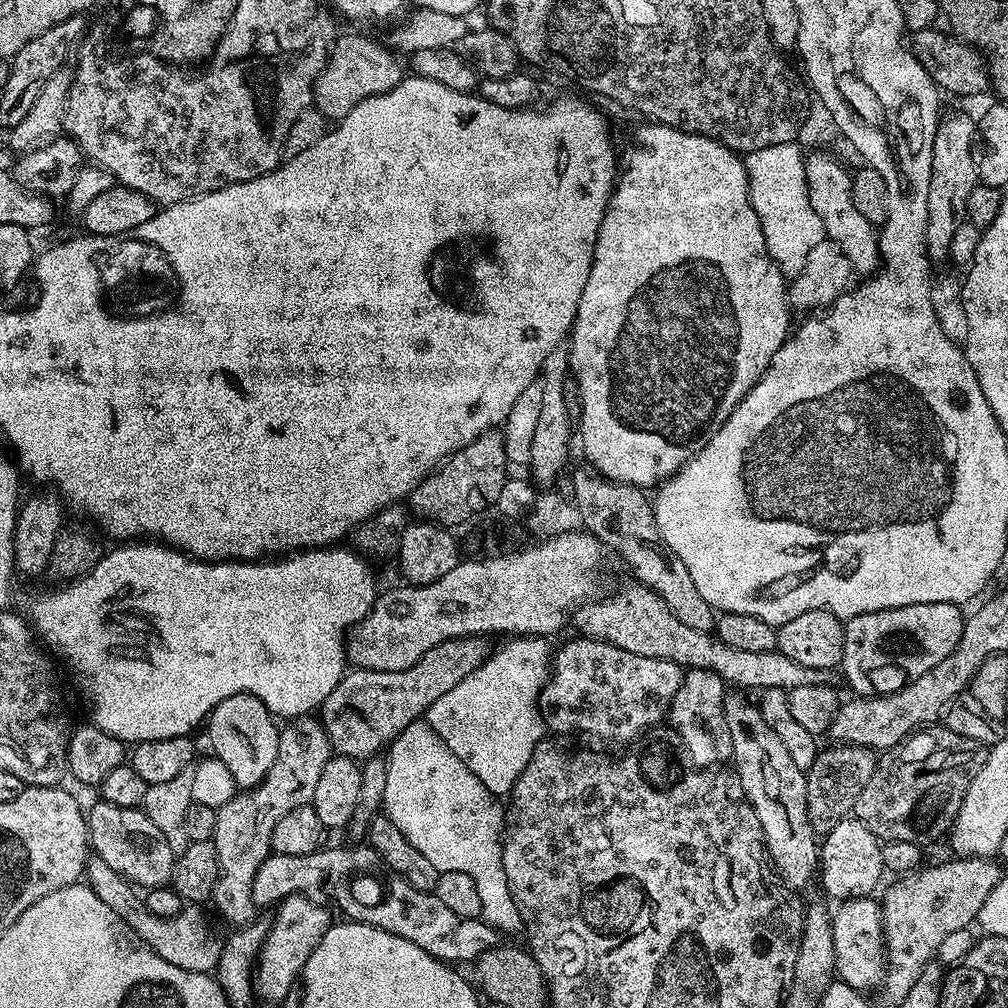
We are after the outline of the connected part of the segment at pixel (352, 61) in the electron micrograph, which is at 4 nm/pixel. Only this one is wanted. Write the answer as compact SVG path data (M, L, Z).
M337 35L332 53L328 55L328 65L321 70L312 91L313 105L325 120L346 118L346 114L350 114L358 102L386 94L386 90L394 90L394 86L398 86L402 71L396 61L397 53L391 47L383 46L368 36Z

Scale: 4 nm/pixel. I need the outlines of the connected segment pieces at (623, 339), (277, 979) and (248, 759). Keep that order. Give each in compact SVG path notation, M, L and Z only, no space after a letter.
M644 122L633 134L632 148L633 152L625 160L623 157L612 197L608 200L606 214L598 230L590 274L578 302L566 351L571 375L578 382L582 398L578 444L580 440L584 456L589 460L585 461L605 480L633 484L648 490L675 476L708 443L708 437L724 425L726 418L730 418L741 398L759 382L760 375L772 365L774 354L790 335L790 305L786 277L780 273L766 250L766 238L762 234L758 214L754 214L754 206L750 202L748 175L741 153L732 152L717 140L655 122Z
M301 894L280 901L275 909L276 918L271 919L268 937L254 965L255 995L259 999L261 996L268 1004L283 1005L284 999L296 987L310 954L314 954L318 942L322 942L330 927L327 910L308 899L312 898Z
M239 692L224 698L215 707L206 721L208 740L215 759L226 763L230 774L234 774L237 787L247 790L255 788L264 780L266 773L277 757L280 733L272 712L253 695Z

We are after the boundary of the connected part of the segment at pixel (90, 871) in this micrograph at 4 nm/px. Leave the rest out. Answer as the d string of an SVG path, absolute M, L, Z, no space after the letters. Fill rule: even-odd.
M99 858L89 859L86 869L86 883L89 888L94 890L94 894L98 894L98 898L102 898L102 902L106 902L106 906L110 906L110 910L114 910L114 914L118 914L118 918L122 918L122 922L126 922L126 926L130 926L130 930L134 930L134 934L138 934L138 938L142 938L142 942L146 942L146 946L150 950L154 950L154 954L158 954L158 958L166 958L166 962L170 962L170 966L178 966L178 970L215 973L217 966L220 965L220 955L224 945L221 937L216 937L215 930L208 925L207 918L196 909L199 907L186 906L169 920L158 918L158 914L150 914L150 910L146 910L143 895L119 872L110 870L110 866L106 866L106 862L102 862Z

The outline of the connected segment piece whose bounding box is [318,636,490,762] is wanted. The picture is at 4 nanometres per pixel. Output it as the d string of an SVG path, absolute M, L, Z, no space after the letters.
M463 636L457 640L447 640L434 646L434 650L422 654L422 658L418 658L418 662L414 662L414 666L410 666L406 670L383 672L382 670L353 667L351 670L345 671L338 686L334 686L334 690L330 690L330 694L318 709L318 719L324 725L328 740L332 744L333 753L357 762L379 757L391 745L396 736L402 734L402 730L406 730L406 726L421 719L427 713L428 708L434 706L434 702L438 702L438 698L442 698L442 694L446 694L446 690L454 690L454 686L458 686L458 682L462 682L462 678L466 678L466 674L470 674L474 670L478 670L478 666L482 666L482 662L487 660L490 655L490 647L488 648L487 643L489 644L489 641L482 636Z

